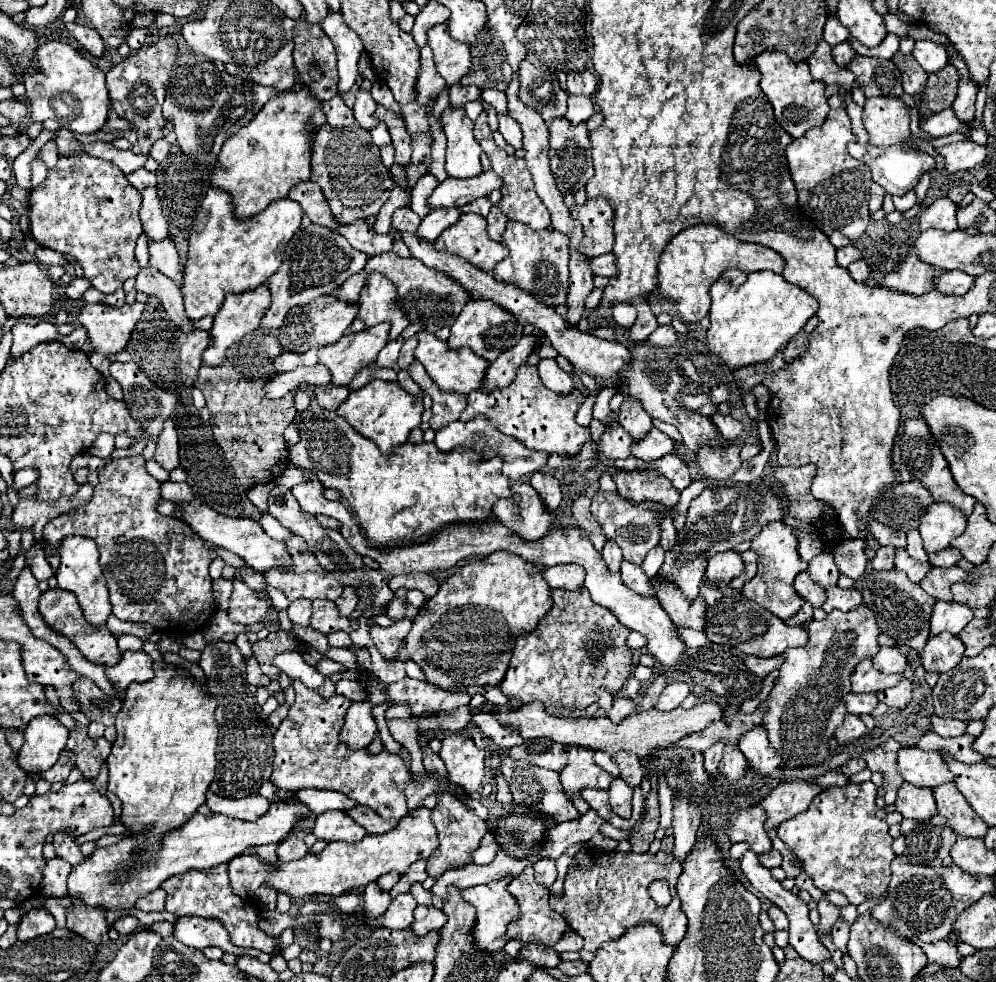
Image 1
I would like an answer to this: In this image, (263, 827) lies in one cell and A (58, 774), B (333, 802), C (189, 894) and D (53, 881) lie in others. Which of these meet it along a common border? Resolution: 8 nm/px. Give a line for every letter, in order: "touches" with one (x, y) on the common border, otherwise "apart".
A: apart
B: touches (302, 805)
C: touches (193, 869)
D: touches (66, 881)

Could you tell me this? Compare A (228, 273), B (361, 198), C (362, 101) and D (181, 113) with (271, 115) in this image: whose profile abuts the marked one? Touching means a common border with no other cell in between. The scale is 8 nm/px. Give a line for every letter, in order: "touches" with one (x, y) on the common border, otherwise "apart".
A: touches (234, 206)
B: touches (312, 149)
C: apart
D: touches (242, 127)

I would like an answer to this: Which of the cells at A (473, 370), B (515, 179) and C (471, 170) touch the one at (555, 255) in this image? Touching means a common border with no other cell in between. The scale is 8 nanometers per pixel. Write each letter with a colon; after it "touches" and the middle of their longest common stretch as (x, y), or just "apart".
A: apart
B: touches (528, 225)
C: apart

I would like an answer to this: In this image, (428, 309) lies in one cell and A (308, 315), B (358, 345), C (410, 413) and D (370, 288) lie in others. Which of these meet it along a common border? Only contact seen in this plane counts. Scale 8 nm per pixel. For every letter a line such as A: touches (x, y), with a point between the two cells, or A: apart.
A: touches (343, 300)
B: apart
C: apart
D: touches (395, 293)

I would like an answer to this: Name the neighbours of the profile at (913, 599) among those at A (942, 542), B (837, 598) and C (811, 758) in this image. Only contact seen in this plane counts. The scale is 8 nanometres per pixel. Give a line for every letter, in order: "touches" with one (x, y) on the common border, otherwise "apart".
A: apart
B: touches (859, 592)
C: touches (873, 616)

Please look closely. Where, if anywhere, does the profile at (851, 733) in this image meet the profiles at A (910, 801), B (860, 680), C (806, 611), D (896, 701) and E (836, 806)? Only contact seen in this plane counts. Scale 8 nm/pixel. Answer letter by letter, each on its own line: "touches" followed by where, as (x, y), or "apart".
A: apart
B: apart
C: apart
D: apart
E: apart

